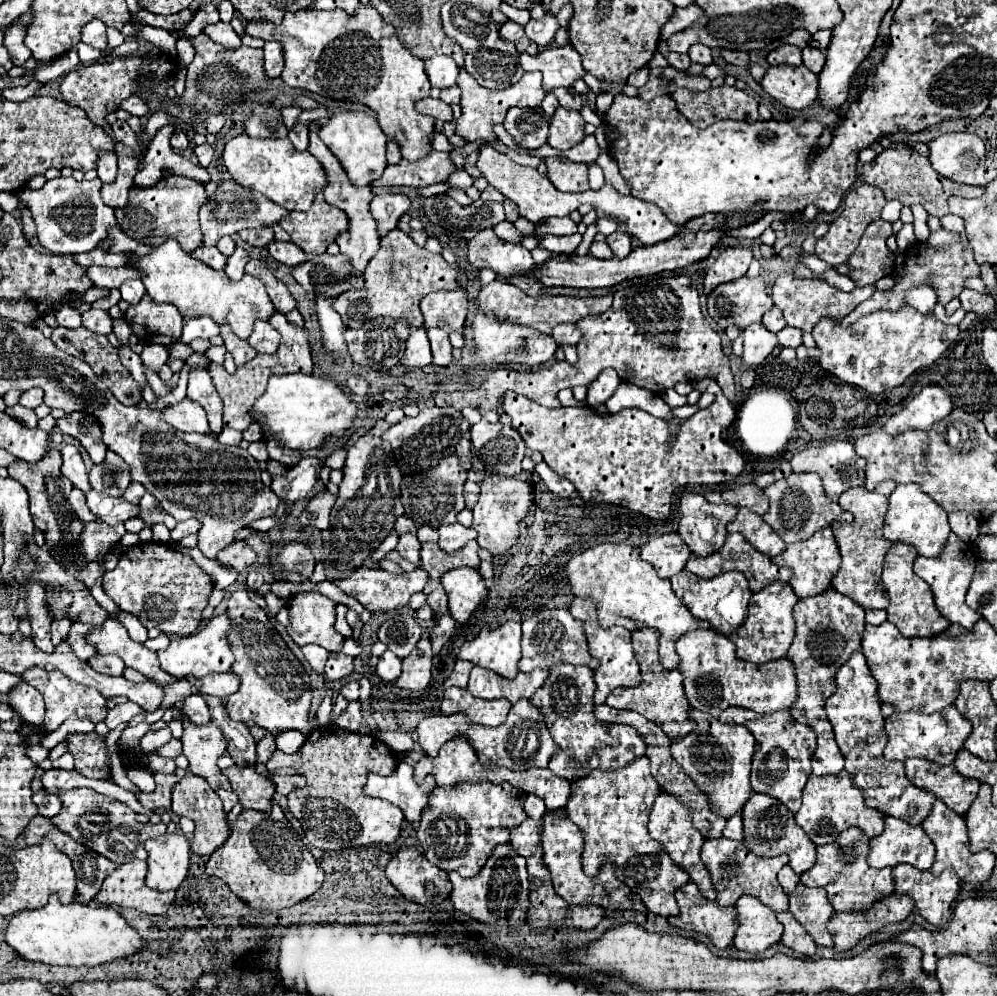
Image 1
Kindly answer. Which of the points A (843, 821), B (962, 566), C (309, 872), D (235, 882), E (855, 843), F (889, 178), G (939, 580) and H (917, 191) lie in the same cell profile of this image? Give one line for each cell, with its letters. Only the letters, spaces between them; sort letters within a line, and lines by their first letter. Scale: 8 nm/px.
A
B G
C D
E
F H

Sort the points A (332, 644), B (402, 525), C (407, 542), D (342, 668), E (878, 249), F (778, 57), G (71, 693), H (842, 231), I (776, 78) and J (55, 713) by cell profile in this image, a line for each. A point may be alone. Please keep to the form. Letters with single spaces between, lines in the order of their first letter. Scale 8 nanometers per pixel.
A
B
C
D
E
F
G J
H
I

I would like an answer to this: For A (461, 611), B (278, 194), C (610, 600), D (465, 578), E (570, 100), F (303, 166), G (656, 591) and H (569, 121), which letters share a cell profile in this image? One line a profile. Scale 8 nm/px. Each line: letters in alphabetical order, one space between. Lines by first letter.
A D
B F
C G
E
H

